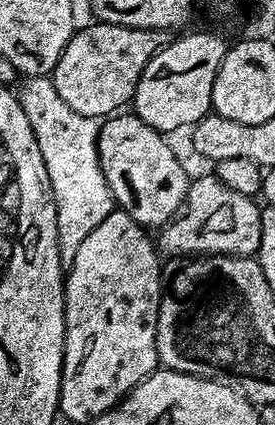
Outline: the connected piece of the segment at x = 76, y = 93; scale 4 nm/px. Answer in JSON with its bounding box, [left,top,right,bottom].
[50,22,161,118]

